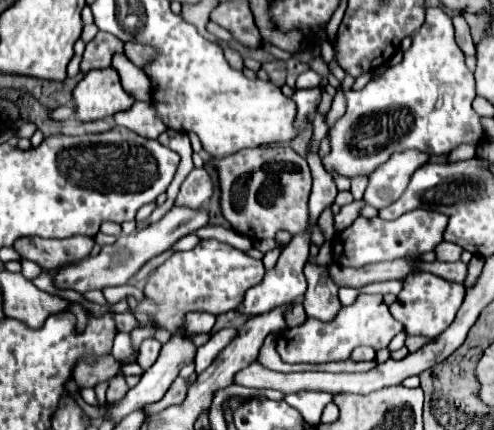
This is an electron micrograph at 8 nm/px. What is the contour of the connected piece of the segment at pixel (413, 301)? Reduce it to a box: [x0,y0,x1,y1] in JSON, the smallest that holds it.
[389,274,465,338]

